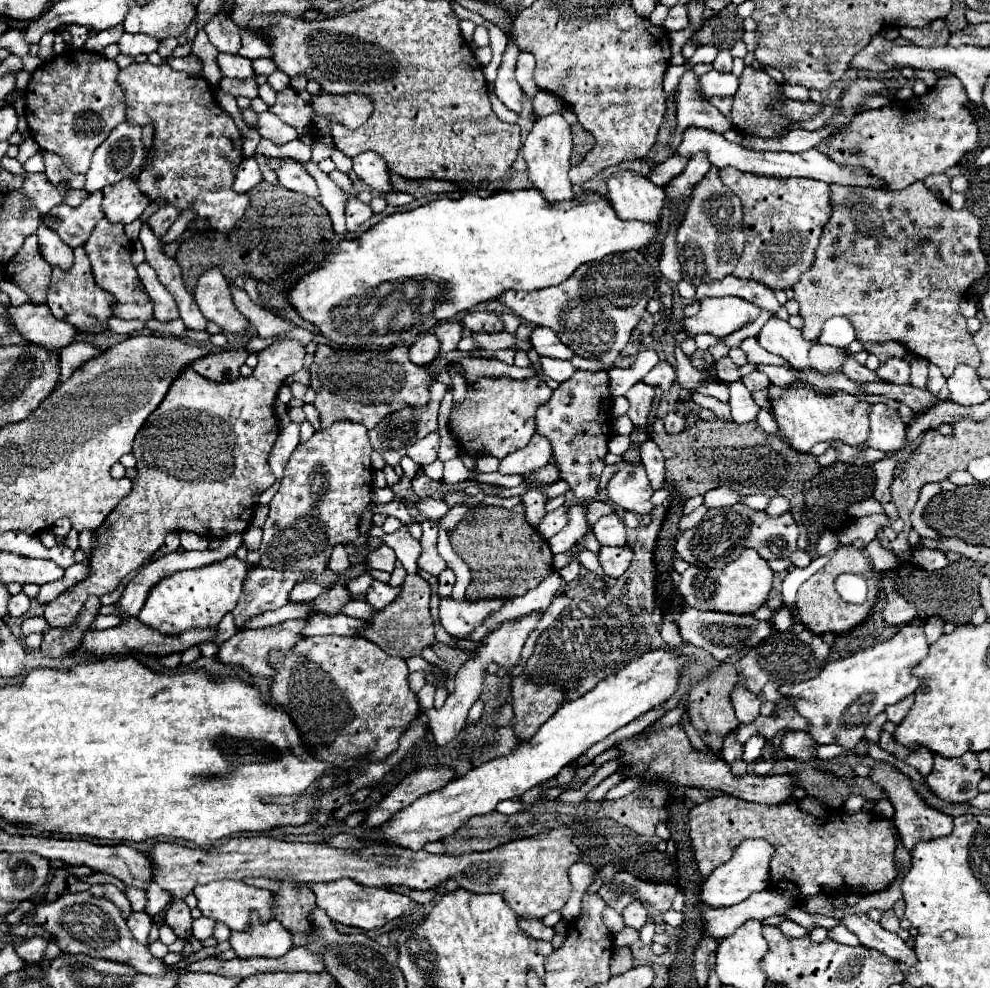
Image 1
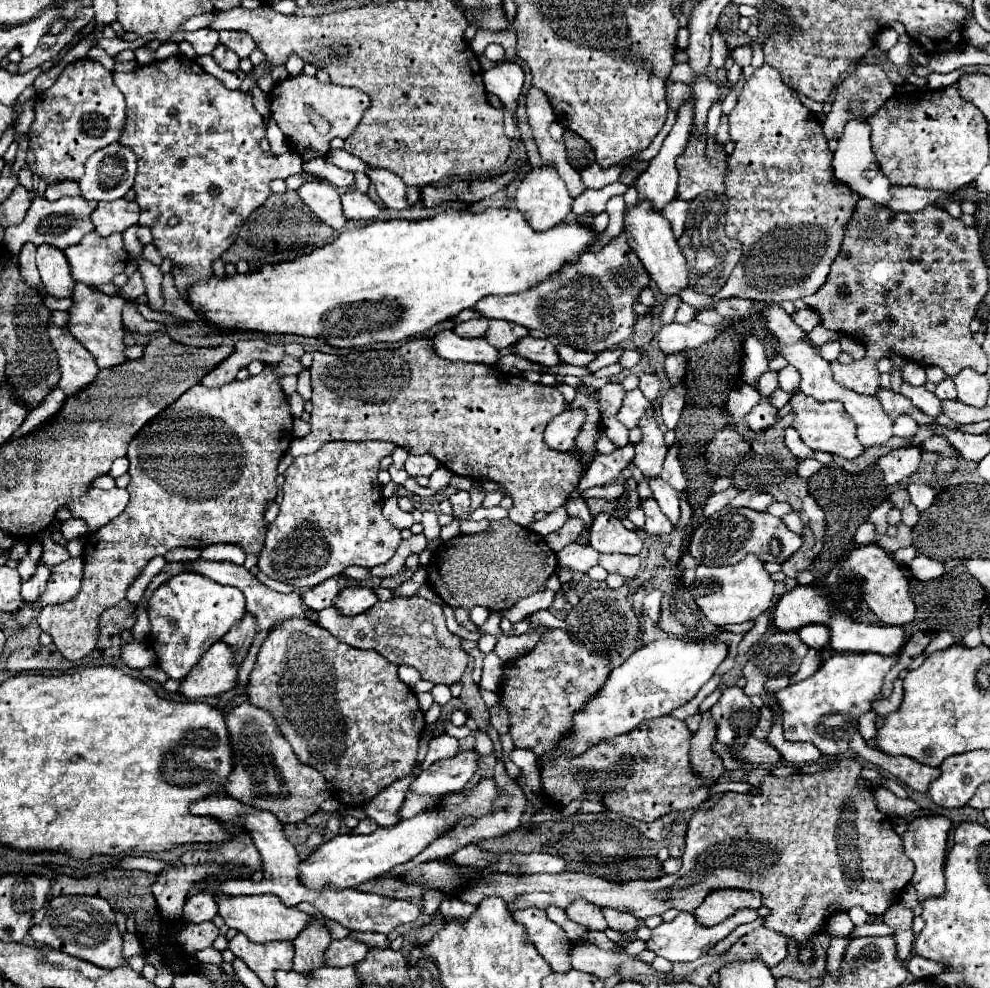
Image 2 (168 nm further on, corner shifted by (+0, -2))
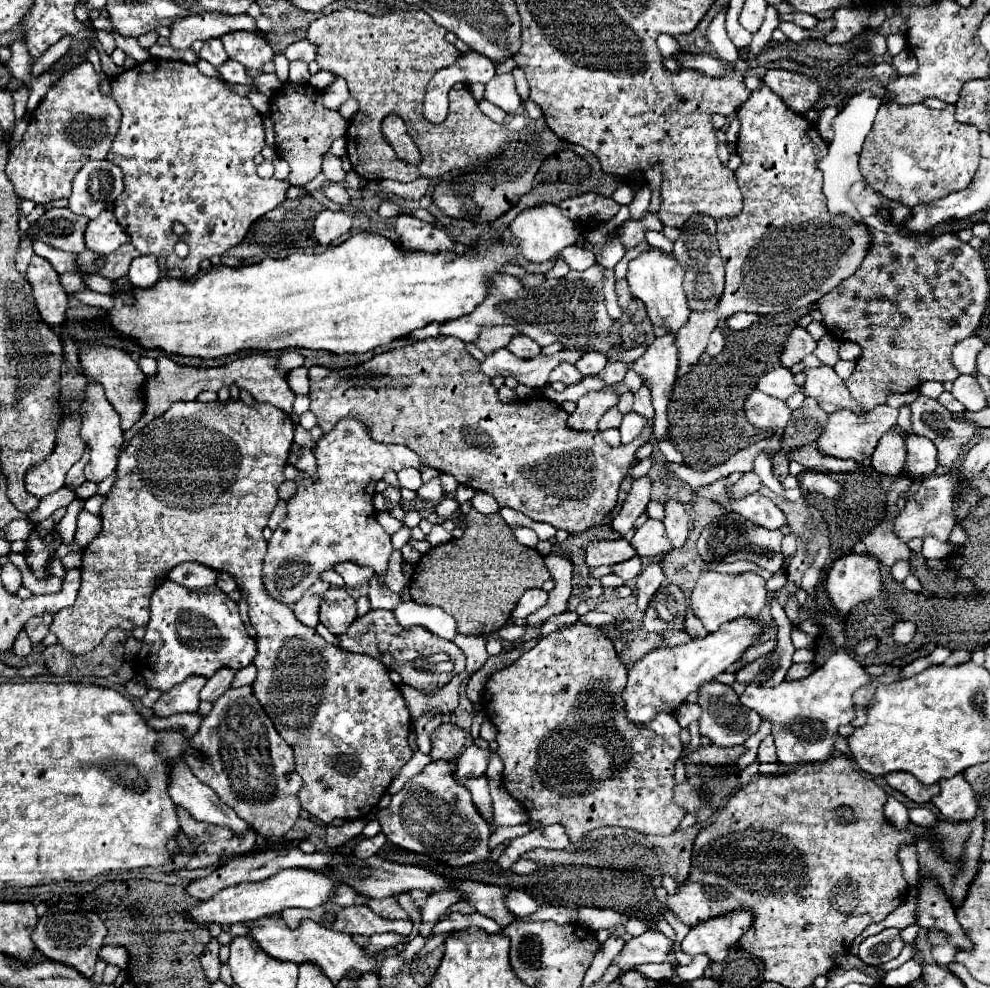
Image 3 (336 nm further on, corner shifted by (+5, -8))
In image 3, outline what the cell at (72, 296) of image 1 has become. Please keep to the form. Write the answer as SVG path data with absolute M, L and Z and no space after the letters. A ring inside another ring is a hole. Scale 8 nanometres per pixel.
M83 345L79 349L79 361L87 373L89 379L97 381L103 385L105 395L109 399L109 403L113 405L113 409L119 413L121 417L121 427L123 431L129 429L141 415L143 415L143 395L141 395L141 385L145 381L143 371L139 369L139 365L133 361L133 357L117 347L105 347L105 345Z

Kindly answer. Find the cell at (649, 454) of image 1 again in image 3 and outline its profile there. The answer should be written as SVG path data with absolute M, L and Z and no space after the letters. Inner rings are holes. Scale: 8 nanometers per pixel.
M667 499L663 525L667 529L667 535L673 543L673 547L681 547L685 543L687 531L689 531L689 515L685 511L685 505L677 503L675 499Z

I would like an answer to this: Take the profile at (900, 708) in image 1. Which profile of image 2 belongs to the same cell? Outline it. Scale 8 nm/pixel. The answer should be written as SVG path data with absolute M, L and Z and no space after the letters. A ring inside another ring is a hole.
M894 679L894 689L888 697L882 697L882 699L876 699L872 703L872 709L878 713L878 715L888 715L892 711L896 711L902 703L902 695L904 695L904 687L902 687L902 679Z

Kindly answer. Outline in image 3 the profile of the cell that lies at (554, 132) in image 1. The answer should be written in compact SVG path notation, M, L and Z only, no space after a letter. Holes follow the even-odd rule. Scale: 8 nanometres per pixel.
M541 201L537 205L531 205L527 209L523 209L511 223L511 231L513 237L517 241L519 253L535 263L545 263L549 259L553 259L561 249L575 245L579 233L573 229L573 221L563 217L563 213L559 213L559 205L549 203L549 201Z

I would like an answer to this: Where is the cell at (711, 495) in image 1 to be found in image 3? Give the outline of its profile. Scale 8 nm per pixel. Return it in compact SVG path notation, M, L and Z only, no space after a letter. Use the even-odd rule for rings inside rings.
M753 493L739 501L731 501L727 509L767 529L779 529L781 525L785 525L785 513L769 497L763 497L761 493Z

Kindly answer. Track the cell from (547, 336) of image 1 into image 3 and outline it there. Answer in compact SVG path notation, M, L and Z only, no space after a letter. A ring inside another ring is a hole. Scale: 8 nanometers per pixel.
M587 351L587 353L575 363L575 367L577 367L583 375L593 375L593 373L599 373L599 371L603 369L605 363L607 363L605 353L599 353L599 351Z

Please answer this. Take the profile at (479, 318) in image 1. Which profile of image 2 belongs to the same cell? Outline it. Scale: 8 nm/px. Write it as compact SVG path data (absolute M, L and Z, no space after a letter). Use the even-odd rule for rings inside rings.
M490 321L490 329L486 335L486 341L492 343L494 347L512 347L516 345L516 341L520 341L522 337L528 337L530 331L526 327L520 327L516 323L508 323L508 321Z

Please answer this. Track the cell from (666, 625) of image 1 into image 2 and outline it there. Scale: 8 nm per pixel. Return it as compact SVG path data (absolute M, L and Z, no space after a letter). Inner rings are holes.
M650 591L646 597L644 597L644 611L648 613L650 619L658 619L660 615L660 599L662 599L662 593L660 591Z

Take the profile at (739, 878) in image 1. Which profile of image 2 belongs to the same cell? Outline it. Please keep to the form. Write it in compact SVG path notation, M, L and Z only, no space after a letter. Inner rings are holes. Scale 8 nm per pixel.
M712 891L712 895L708 895L708 899L704 899L704 903L694 911L694 917L698 925L712 927L732 917L740 909L760 909L760 899L762 895L758 891Z

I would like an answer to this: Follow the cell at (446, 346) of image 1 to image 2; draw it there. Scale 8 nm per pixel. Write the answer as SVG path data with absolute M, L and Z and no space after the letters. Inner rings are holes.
M480 317L480 319L470 319L466 323L460 323L456 325L456 333L460 333L460 337L466 337L466 339L474 339L474 337L486 337L486 331L490 327L490 321Z

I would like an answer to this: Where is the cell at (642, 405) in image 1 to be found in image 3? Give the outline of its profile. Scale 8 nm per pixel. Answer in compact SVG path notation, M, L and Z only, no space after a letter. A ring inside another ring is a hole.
M649 475L639 477L639 479L633 481L631 489L627 491L625 501L621 503L619 513L615 515L615 519L611 523L615 531L619 531L621 535L625 535L633 527L635 519L645 511L649 499L651 499L651 489L653 489L653 483L651 483Z

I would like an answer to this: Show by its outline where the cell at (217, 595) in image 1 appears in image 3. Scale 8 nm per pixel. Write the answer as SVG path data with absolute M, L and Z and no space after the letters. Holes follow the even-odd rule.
M165 579L151 595L151 621L139 651L135 671L151 689L169 691L189 675L211 677L221 667L247 667L257 651L255 639L247 633L239 615L239 605L221 589L187 589Z

